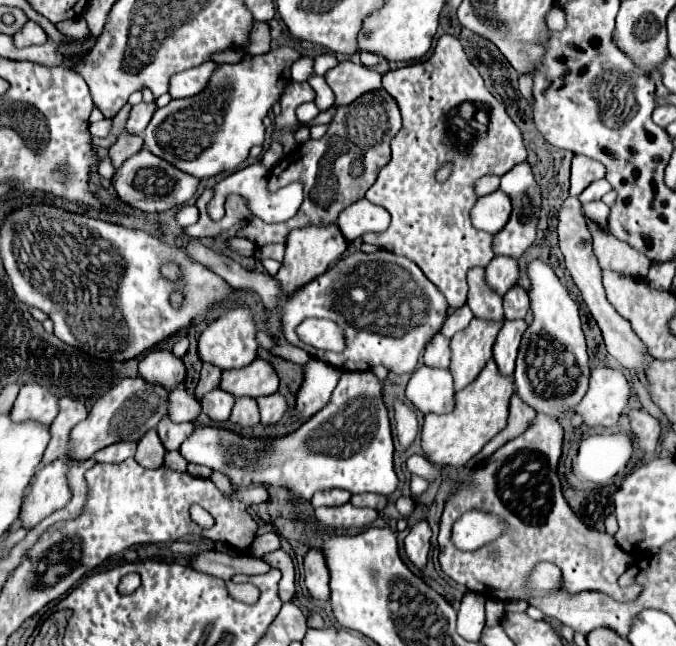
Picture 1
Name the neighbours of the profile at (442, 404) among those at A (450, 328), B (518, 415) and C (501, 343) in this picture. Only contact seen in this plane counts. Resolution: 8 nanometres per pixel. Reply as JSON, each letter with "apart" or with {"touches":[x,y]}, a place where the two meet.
{"A":"apart","B":"apart","C":"apart"}

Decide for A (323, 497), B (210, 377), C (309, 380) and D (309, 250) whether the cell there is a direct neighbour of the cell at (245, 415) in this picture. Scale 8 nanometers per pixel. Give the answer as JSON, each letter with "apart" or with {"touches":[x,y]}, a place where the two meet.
{"A":"apart","B":"apart","C":"apart","D":"apart"}

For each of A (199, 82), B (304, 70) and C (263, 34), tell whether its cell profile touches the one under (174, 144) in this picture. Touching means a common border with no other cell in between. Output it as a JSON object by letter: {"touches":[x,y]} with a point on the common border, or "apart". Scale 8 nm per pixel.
{"A":{"touches":[198,93]},"B":{"touches":[292,65]},"C":{"touches":[258,54]}}

